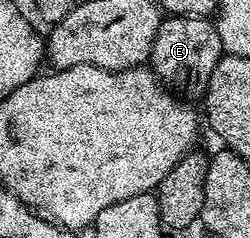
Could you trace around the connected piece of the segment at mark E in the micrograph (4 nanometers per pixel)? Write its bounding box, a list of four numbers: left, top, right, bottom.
[148,17,223,95]

